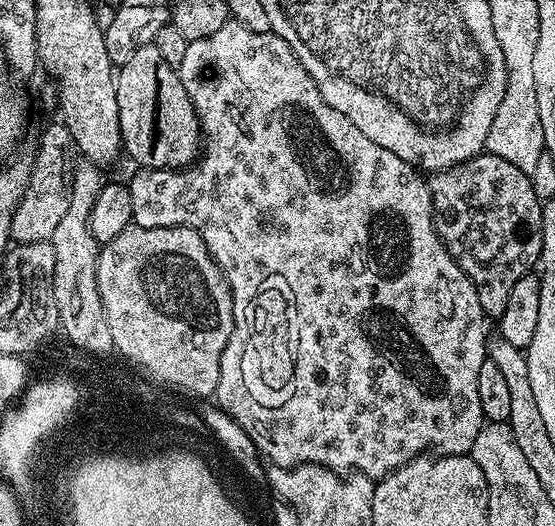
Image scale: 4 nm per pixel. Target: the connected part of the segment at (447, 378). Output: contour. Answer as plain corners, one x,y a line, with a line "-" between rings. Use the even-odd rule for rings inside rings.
229,19
213,35
188,41
185,59
181,59
177,68
199,116
201,152
194,163
181,169
136,168
129,180
133,195
131,220
141,227
180,225
197,231
229,283
235,326
221,355
221,375
213,394
220,408
243,425
271,465
323,465
326,469
354,471
382,479
428,451
445,457
470,454
485,424
481,399
477,396
477,379
481,375
481,363
487,360
488,322
475,285
453,260
435,229
431,186
424,174
416,166
405,163
405,159
397,159
393,151
377,147
341,111
333,111
289,43
276,33
249,31
249,27

